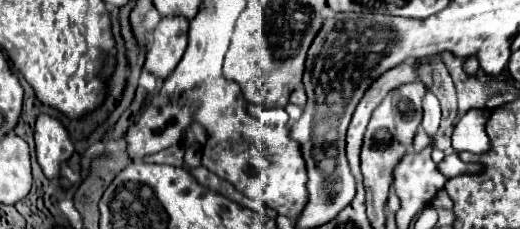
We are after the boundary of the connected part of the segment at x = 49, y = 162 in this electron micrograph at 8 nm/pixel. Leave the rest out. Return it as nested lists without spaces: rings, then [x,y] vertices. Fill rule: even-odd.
[[[39,114],[35,122],[35,152],[43,174],[47,178],[59,178],[59,164],[69,160],[73,150],[65,126],[49,114]]]

